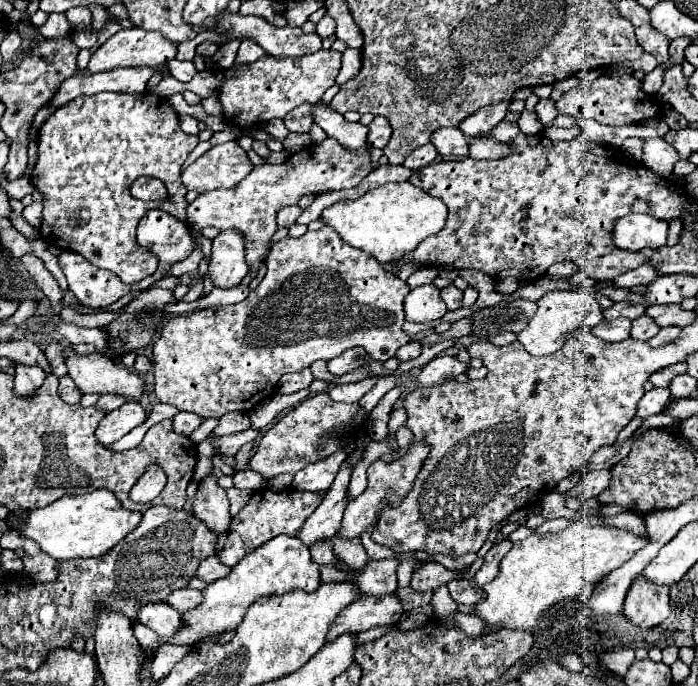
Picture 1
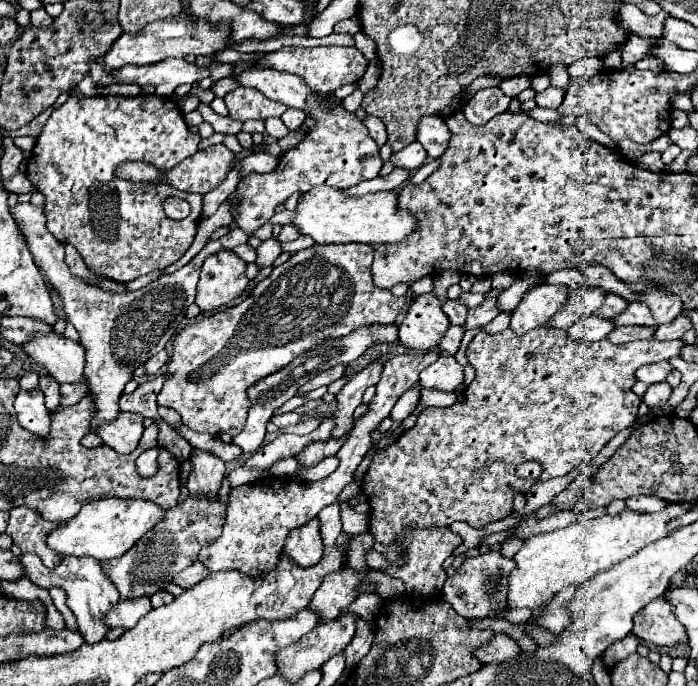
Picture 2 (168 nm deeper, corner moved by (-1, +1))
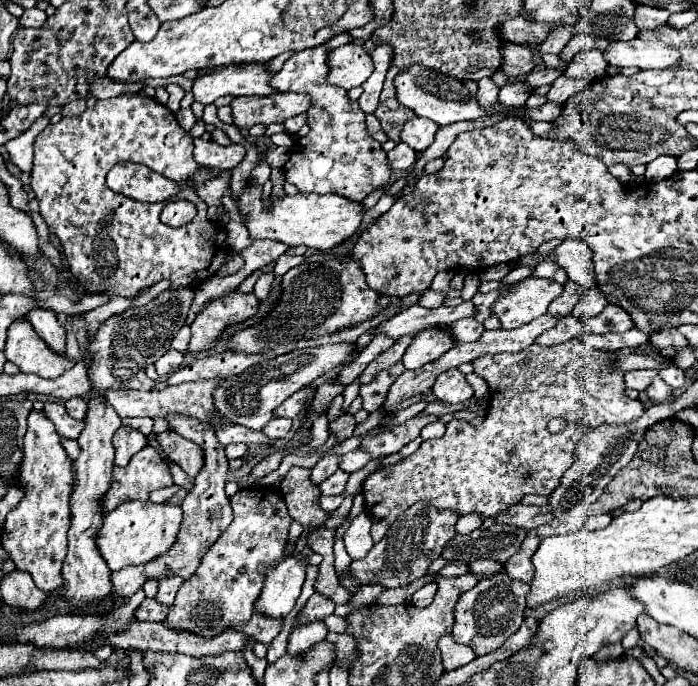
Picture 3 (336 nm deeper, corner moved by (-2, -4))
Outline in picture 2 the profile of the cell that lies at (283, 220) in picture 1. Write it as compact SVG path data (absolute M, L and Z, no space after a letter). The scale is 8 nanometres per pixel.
M268 238L260 244L260 248L256 250L258 252L258 258L256 258L256 264L258 266L272 266L272 262L278 258L278 254L282 252L280 250L280 242L276 238Z

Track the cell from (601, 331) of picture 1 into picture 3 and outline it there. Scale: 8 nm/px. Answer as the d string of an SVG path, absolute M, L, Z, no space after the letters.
M567 315L555 327L551 327L543 335L539 335L535 343L537 345L557 345L557 343L565 343L569 339L575 339L581 333L585 333L583 321L577 319L577 317L573 317L573 315Z

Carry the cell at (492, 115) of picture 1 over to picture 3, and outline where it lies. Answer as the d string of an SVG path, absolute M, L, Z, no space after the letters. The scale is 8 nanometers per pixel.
M491 77L479 79L477 101L481 103L481 107L489 107L489 103L495 103L497 101L497 91L499 91L499 87L495 85L495 81Z

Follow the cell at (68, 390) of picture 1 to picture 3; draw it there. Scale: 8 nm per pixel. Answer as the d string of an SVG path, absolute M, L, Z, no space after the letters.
M69 399L69 403L65 403L65 409L69 413L69 417L73 419L85 419L87 415L87 403L81 403L81 399Z

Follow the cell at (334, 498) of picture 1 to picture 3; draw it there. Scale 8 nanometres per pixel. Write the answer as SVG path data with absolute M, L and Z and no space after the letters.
M293 557L281 561L277 567L267 571L261 595L253 605L253 613L271 619L285 617L295 607L295 601L301 595L305 571L307 565Z

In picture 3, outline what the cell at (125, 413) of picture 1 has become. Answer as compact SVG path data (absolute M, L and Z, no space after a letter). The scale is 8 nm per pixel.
M119 427L113 435L113 447L115 447L115 465L117 467L127 467L129 459L141 451L147 445L147 437L141 435L139 431Z

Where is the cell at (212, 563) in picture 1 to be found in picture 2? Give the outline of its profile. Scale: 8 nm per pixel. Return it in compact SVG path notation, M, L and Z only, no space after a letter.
M194 562L192 566L188 566L186 570L182 570L180 574L176 574L176 584L180 584L182 588L192 588L194 584L198 584L202 578L206 578L210 572L208 572L208 568L204 568L202 566L202 562Z

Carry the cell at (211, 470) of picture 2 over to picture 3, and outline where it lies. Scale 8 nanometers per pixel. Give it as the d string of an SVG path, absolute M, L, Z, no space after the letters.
M173 431L159 433L159 435L155 435L155 439L157 439L163 455L169 461L177 463L191 479L197 477L197 473L203 467L203 455L201 455L201 449L193 441L181 437Z

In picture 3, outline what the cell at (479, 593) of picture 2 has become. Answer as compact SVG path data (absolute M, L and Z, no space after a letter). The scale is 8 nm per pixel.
M503 571L495 573L493 579L485 579L483 583L477 583L477 587L465 591L465 595L461 595L457 603L453 639L457 639L457 643L461 645L471 647L477 657L501 647L501 643L509 635L513 635L525 619L523 611L525 611L525 599L529 589L531 587L527 583L517 583L517 579L509 579L509 575L505 575Z

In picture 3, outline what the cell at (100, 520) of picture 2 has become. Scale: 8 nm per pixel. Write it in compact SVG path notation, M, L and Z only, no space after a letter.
M151 501L121 503L121 507L105 515L103 527L97 537L97 547L111 571L119 571L129 565L145 565L165 555L173 547L173 543L177 541L181 519L183 519L181 505L169 501L161 505L155 505Z

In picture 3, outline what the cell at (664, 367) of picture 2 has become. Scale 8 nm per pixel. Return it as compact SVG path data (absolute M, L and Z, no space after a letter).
M655 369L627 371L627 373L623 375L623 379L625 379L625 387L627 387L627 389L635 389L635 391L645 391L647 385L653 381L655 375L657 375Z

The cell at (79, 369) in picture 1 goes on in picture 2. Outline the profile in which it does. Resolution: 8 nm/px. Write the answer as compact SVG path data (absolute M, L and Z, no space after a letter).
M48 334L36 336L32 342L24 344L24 350L34 362L46 366L48 374L58 382L86 382L86 350L82 344L64 336Z

